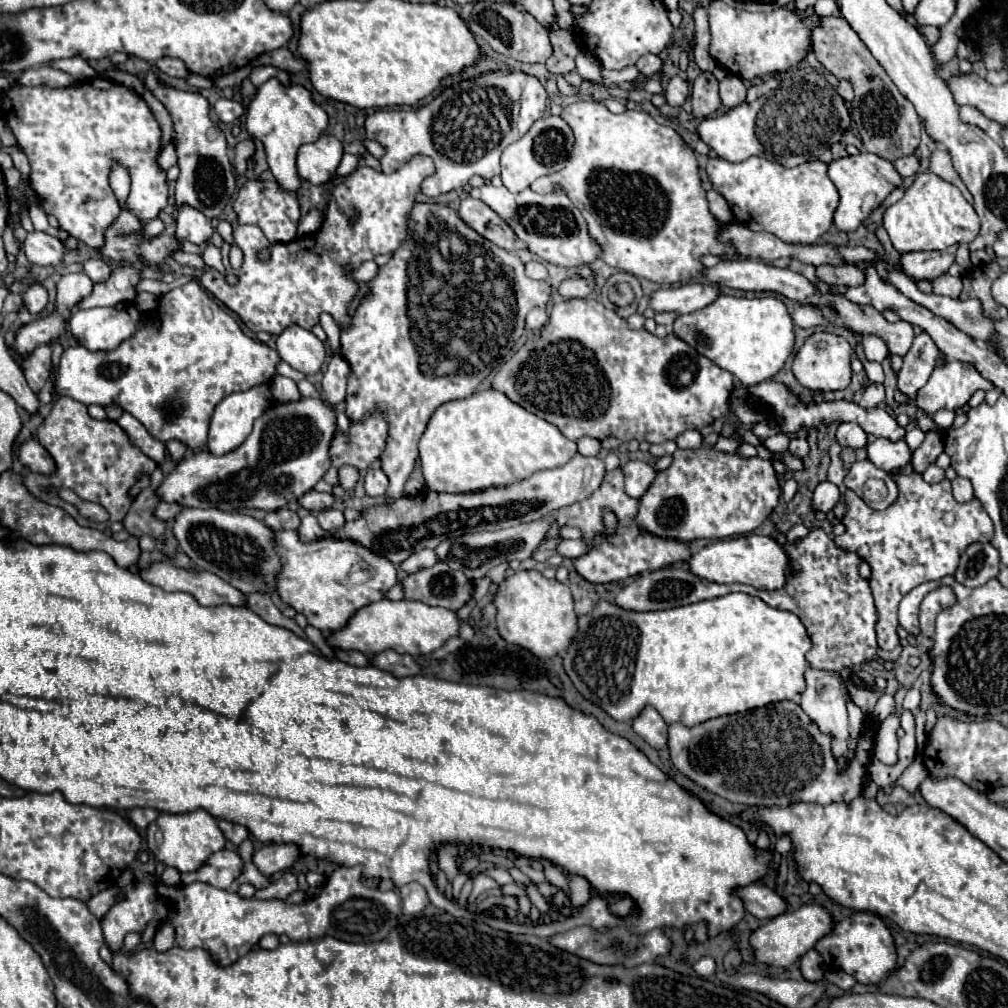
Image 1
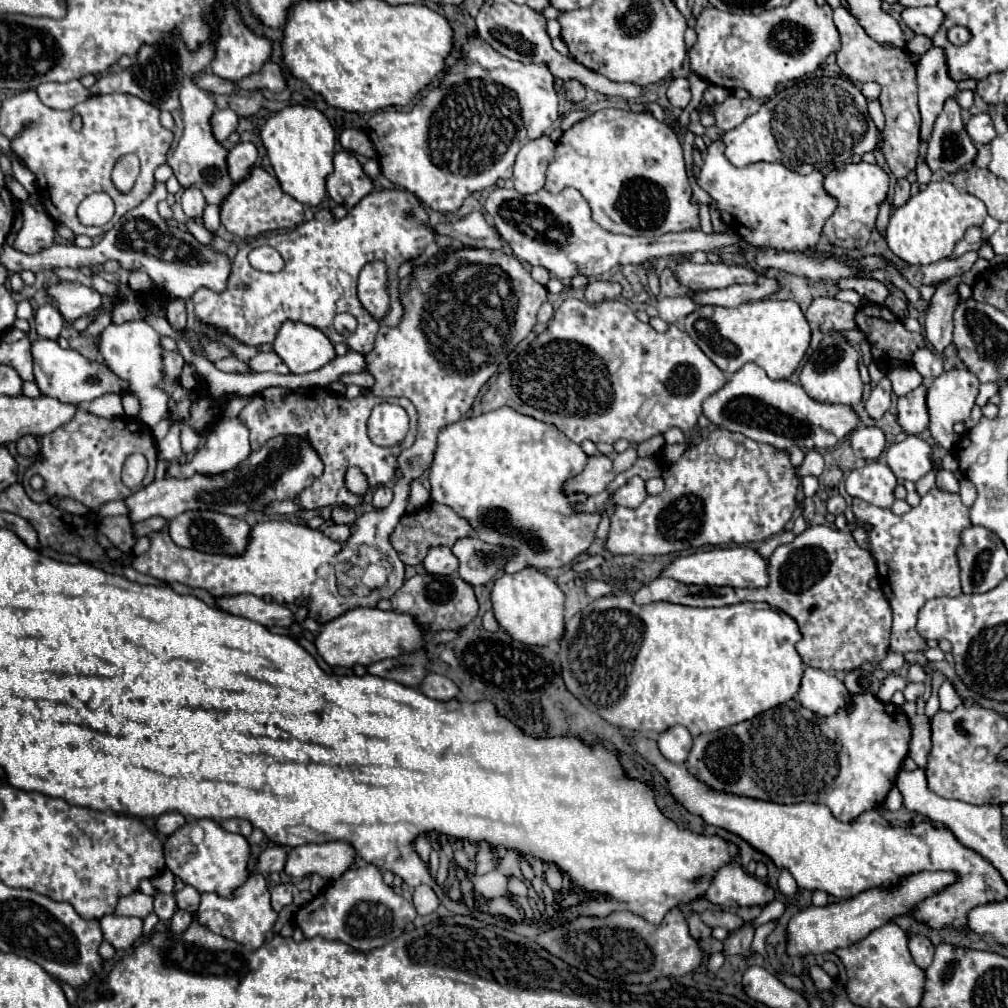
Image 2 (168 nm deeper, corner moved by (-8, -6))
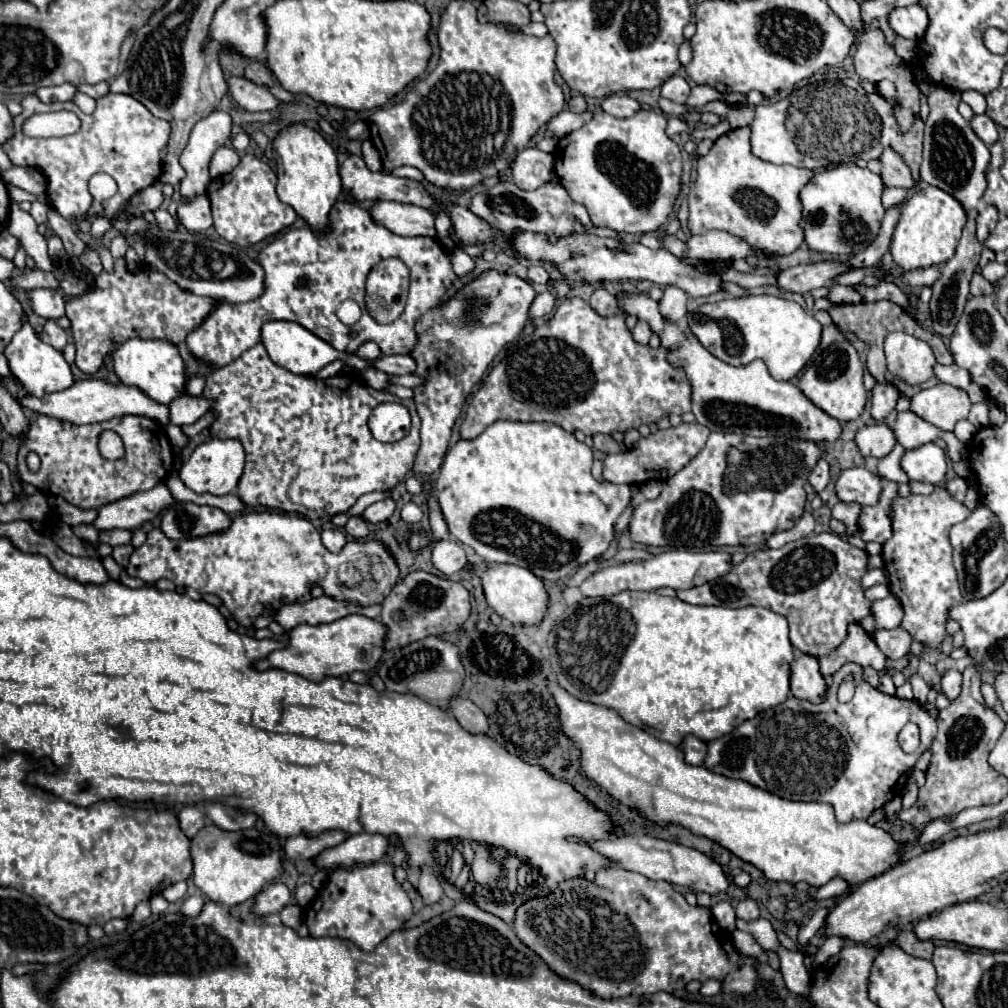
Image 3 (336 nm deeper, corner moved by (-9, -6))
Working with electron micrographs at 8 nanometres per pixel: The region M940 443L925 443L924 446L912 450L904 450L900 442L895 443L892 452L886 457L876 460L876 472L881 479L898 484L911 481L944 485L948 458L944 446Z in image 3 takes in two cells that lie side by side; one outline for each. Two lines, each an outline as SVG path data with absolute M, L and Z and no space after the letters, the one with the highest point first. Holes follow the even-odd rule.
M897 442L889 455L875 461L875 464L878 464L878 467L875 466L875 469L881 479L886 481L890 480L898 484L909 484L909 477L906 475L905 471L902 470L900 465L900 460L904 451L904 447L902 447L900 442Z
M938 442L925 443L924 446L904 451L900 465L909 480L944 485L948 458L944 446L938 445Z

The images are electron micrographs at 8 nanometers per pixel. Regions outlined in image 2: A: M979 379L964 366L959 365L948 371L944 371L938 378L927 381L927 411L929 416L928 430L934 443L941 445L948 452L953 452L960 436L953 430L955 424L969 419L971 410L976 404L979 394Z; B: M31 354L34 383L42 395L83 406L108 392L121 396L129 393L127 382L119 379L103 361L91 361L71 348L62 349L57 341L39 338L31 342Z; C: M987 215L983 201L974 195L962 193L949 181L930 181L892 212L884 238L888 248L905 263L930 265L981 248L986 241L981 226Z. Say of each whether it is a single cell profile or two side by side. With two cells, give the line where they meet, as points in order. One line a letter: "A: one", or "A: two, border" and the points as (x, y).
A: one
B: one
C: two, border (980, 226), (970, 226), (964, 232), (955, 244), (950, 254), (951, 257)

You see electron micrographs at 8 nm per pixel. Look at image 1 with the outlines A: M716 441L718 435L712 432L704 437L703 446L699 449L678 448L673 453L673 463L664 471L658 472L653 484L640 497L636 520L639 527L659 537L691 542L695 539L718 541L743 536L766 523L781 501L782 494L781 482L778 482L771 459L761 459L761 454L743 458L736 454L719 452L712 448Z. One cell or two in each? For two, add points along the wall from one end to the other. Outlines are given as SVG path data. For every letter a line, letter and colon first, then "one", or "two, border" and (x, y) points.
A: one

